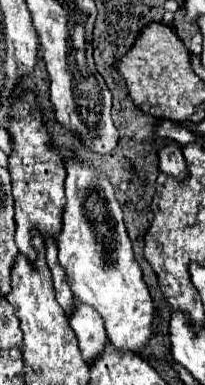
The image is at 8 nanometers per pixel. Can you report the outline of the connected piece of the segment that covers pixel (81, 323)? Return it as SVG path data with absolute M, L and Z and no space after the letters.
M75 296L75 310L69 316L69 326L73 328L77 340L79 340L79 350L85 358L87 364L91 364L103 350L105 346L105 328L99 312L95 308L89 308L87 304L81 304Z

